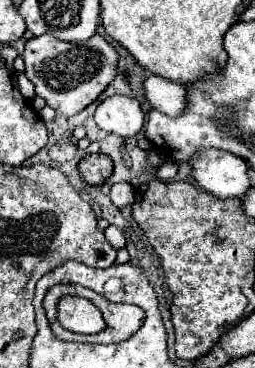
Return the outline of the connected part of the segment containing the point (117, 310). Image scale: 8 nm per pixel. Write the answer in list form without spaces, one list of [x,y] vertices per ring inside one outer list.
[[[63,284],[63,286],[69,288],[73,292],[73,296],[91,300],[101,310],[105,324],[107,324],[105,330],[99,334],[75,334],[69,330],[61,330],[61,340],[65,340],[65,342],[93,342],[93,344],[123,342],[123,340],[131,338],[131,332],[139,330],[145,320],[145,312],[139,306],[113,304],[113,302],[105,300],[101,294],[87,290],[83,286],[75,286],[75,284]]]

